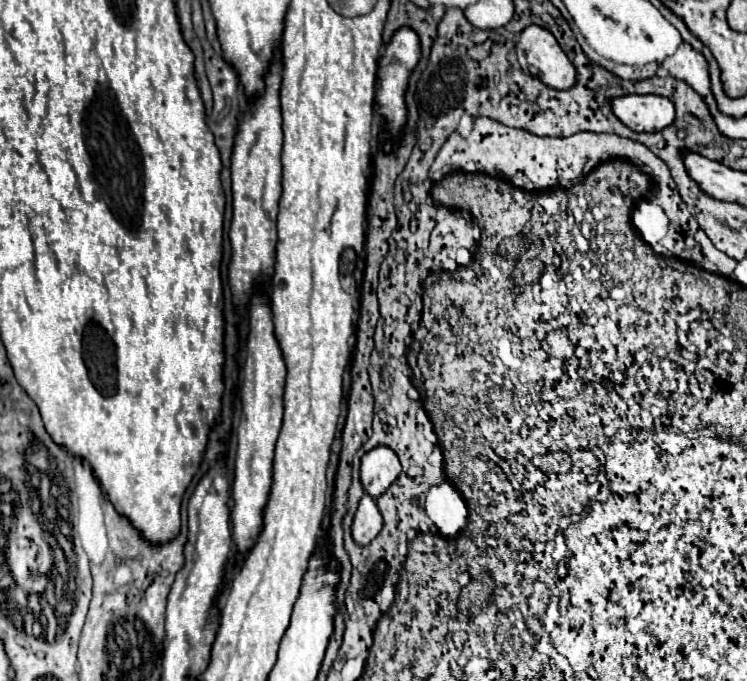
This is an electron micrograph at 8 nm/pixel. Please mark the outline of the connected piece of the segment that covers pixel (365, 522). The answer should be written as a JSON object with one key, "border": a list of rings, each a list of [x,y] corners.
{"border":[[[363,495],[363,499],[359,501],[359,507],[357,507],[353,525],[351,525],[353,541],[359,547],[365,547],[371,543],[371,539],[375,539],[379,535],[381,527],[383,527],[383,517],[377,509],[375,499],[369,495]]]}

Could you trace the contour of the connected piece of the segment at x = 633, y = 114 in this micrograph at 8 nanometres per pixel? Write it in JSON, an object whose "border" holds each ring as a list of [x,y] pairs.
{"border":[[[625,95],[611,101],[613,113],[633,131],[655,133],[675,121],[675,107],[659,95]]]}

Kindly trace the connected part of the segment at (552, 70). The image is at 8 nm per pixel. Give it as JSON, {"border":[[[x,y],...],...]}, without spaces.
{"border":[[[531,25],[523,29],[515,53],[525,73],[529,67],[539,69],[539,79],[553,89],[571,89],[577,83],[573,63],[567,59],[557,39],[543,27]]]}

